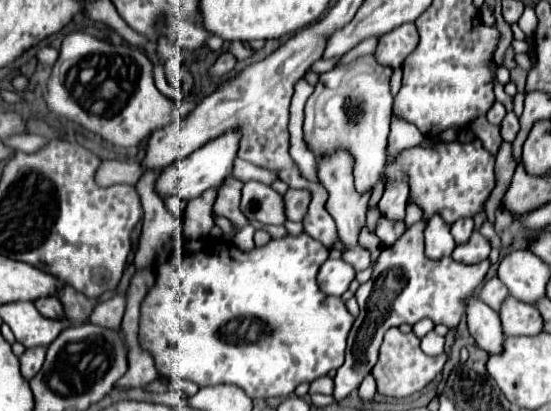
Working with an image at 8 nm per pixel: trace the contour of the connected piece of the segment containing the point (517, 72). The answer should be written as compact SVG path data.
M515 66L511 70L511 82L517 86L517 92L525 92L525 78L527 78L527 70L523 70L521 66Z

